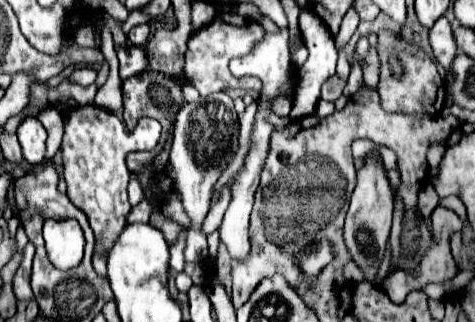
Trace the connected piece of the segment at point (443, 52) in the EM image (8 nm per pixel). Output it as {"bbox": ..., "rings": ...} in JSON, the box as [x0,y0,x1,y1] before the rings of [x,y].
{"bbox":[430,16,456,73],"rings":[[[446,16],[438,18],[436,24],[430,28],[430,46],[434,50],[436,60],[446,68],[447,73],[451,73],[452,61],[456,56],[456,42]]]}

